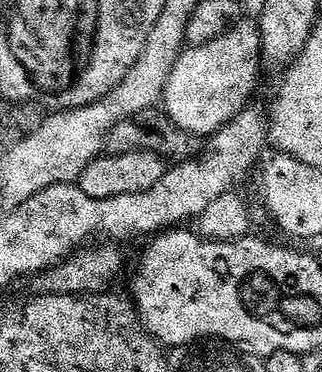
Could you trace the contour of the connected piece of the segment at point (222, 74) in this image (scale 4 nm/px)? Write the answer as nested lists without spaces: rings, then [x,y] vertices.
[[[243,26],[236,27],[213,42],[191,48],[184,55],[187,74],[183,74],[182,67],[176,67],[161,100],[174,124],[200,137],[211,138],[248,107],[259,84],[259,76],[255,73],[257,36],[254,31],[251,32],[246,32]]]

